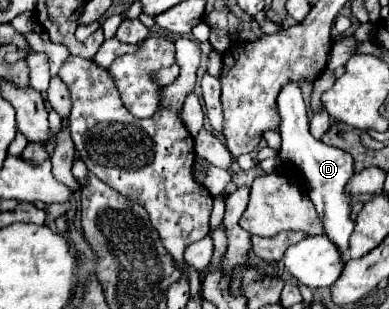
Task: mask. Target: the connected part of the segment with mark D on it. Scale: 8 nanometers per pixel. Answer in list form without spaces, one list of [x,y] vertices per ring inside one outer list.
[[[286,84],[278,96],[278,112],[282,116],[282,126],[280,126],[280,136],[282,136],[282,148],[280,148],[280,158],[284,162],[294,164],[300,174],[302,180],[308,188],[308,196],[316,206],[318,216],[324,222],[326,234],[330,236],[330,240],[338,246],[338,250],[342,252],[342,258],[346,260],[346,252],[348,252],[348,238],[354,230],[354,222],[350,220],[350,198],[344,192],[344,186],[348,184],[348,180],[354,174],[354,160],[348,152],[340,150],[340,148],[332,148],[326,146],[322,140],[316,140],[310,130],[308,130],[308,114],[306,114],[306,104],[302,100],[302,92],[296,84]]]

